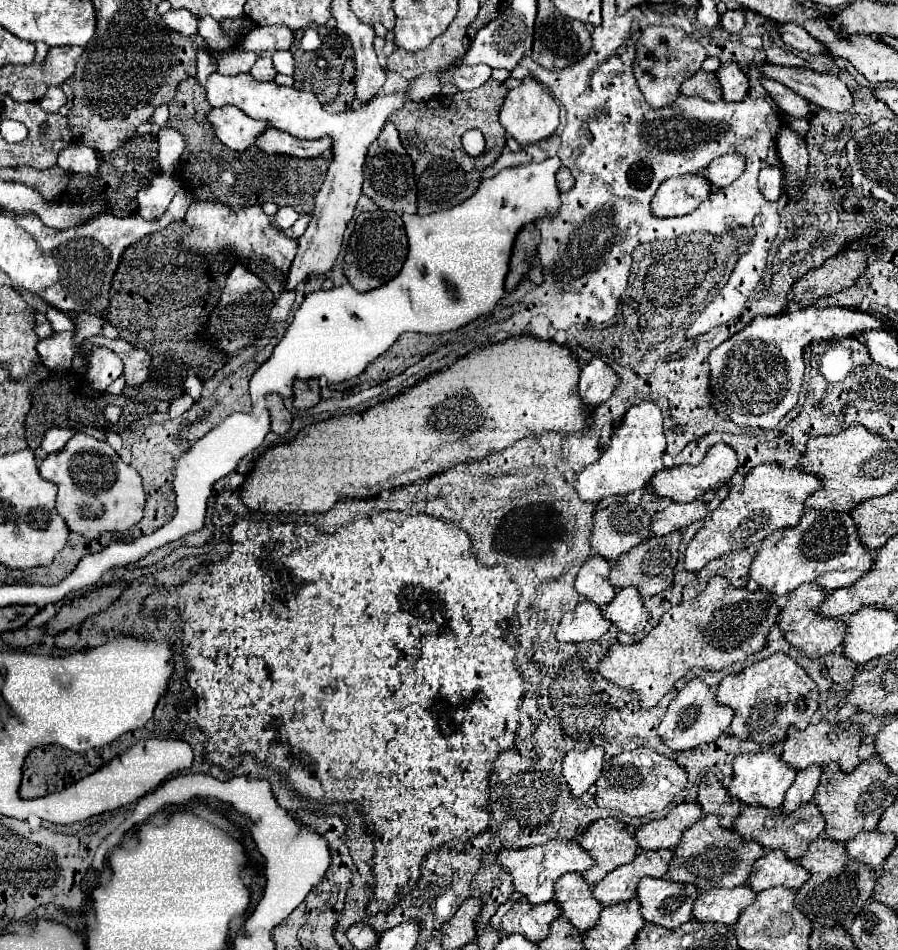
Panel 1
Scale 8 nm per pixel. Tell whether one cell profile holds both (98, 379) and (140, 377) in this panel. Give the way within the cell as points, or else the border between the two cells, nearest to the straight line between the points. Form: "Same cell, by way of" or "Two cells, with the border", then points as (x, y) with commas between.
Two cells, with the border (87, 357), (90, 350), (94, 349), (94, 346), (107, 347), (107, 349), (110, 349), (121, 358), (124, 365), (122, 376)

